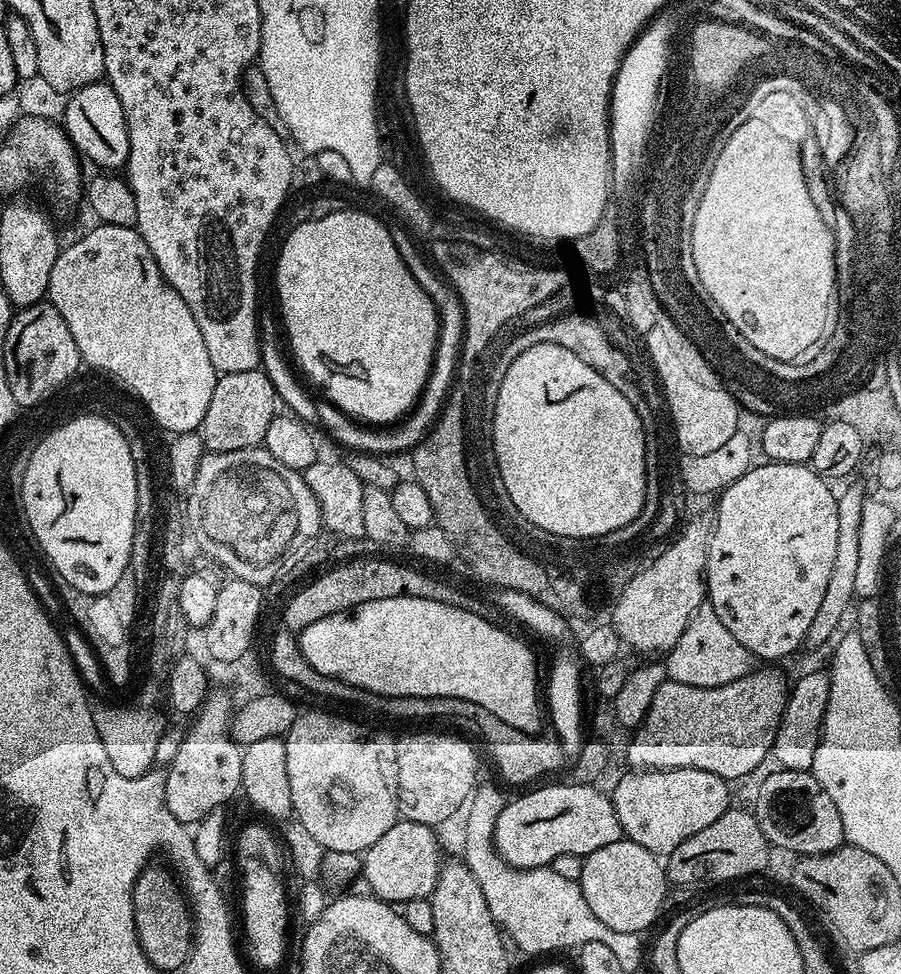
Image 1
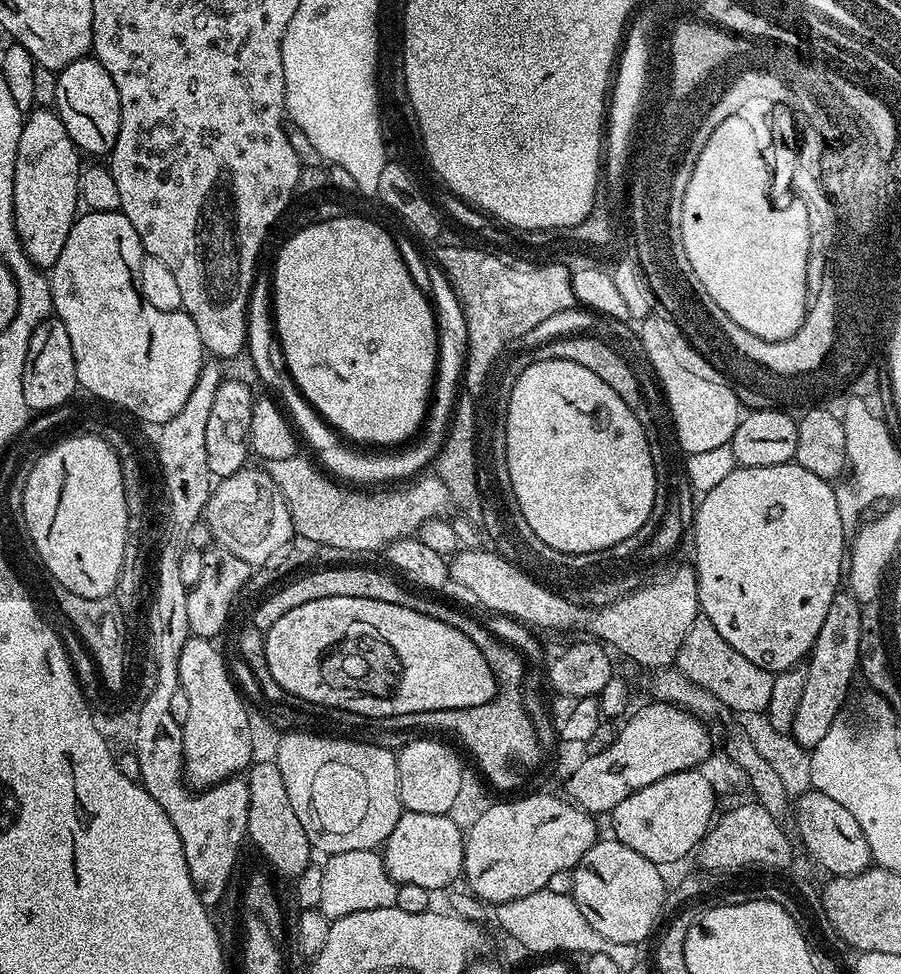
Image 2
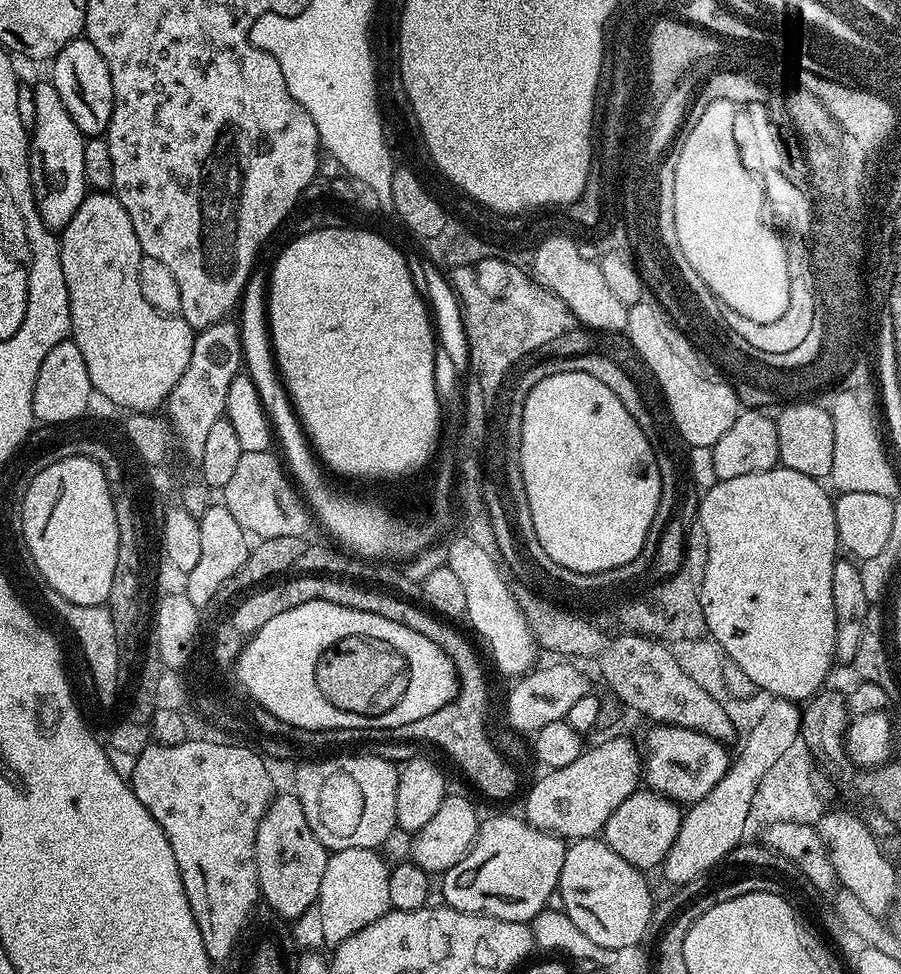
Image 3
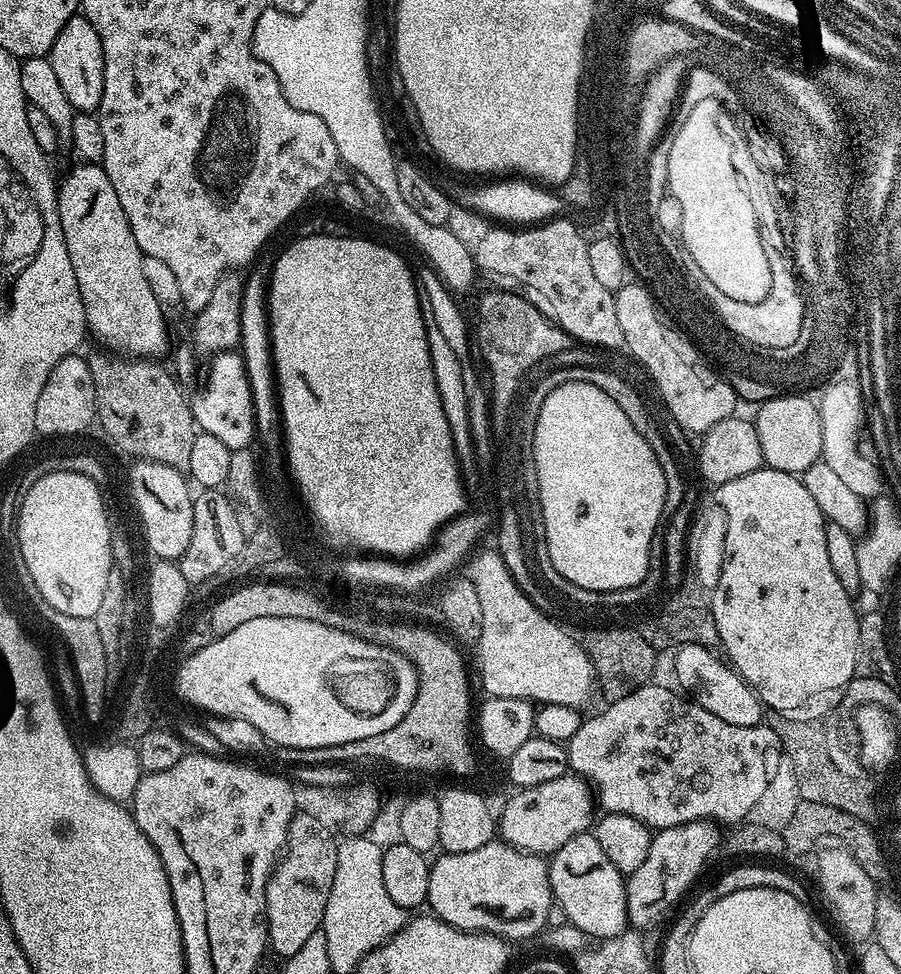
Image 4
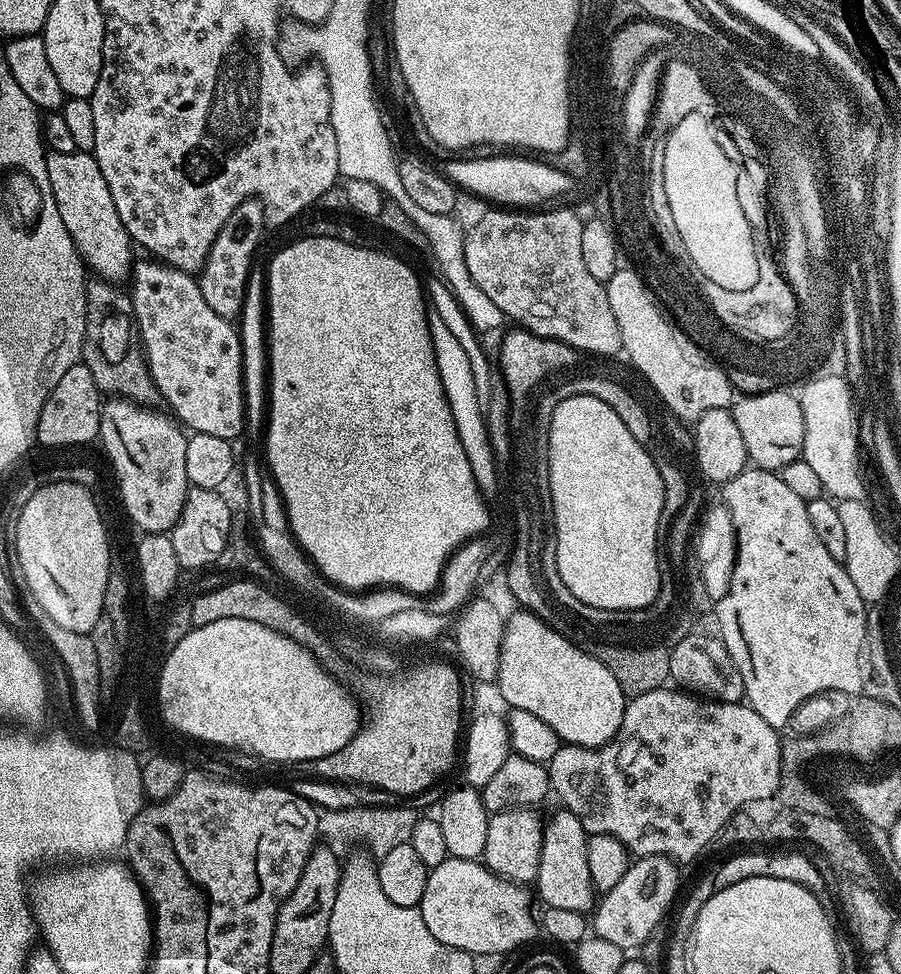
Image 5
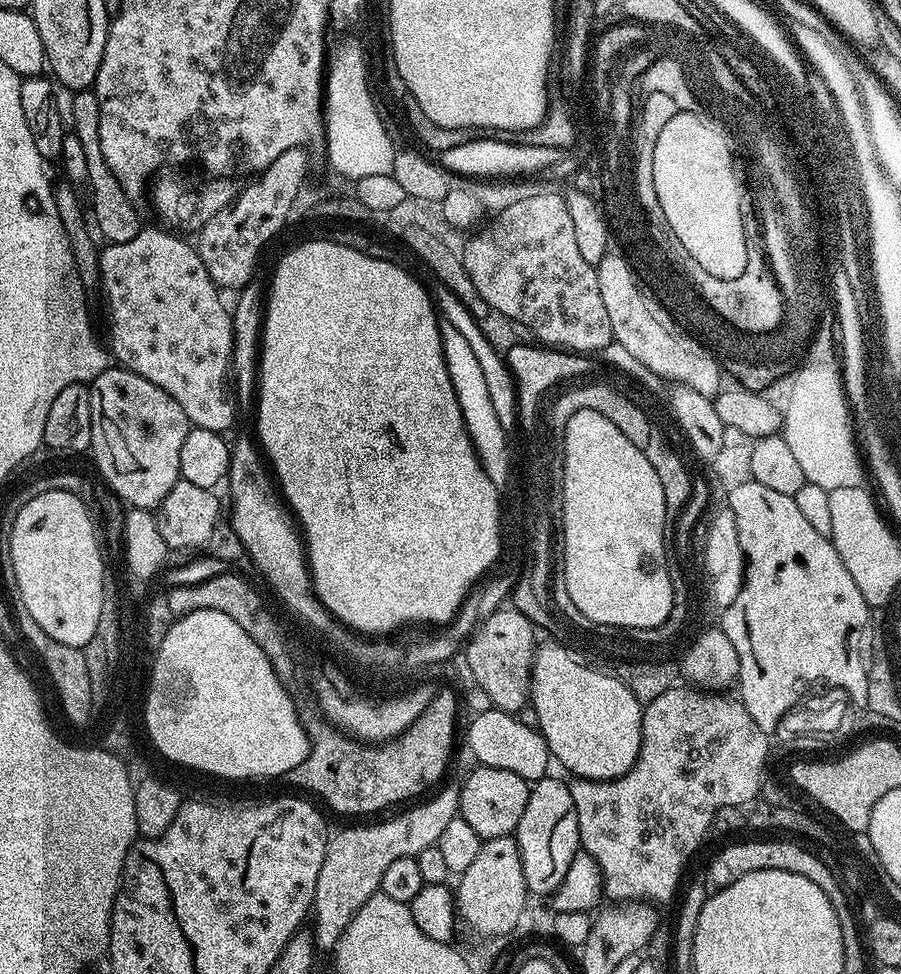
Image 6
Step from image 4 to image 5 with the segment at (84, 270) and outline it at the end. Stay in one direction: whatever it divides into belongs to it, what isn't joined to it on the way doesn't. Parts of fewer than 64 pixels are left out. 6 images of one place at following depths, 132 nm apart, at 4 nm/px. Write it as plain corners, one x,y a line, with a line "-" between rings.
79,150
70,154
49,151
46,155
46,178
50,178
50,190
54,194
58,214
62,214
62,226
66,226
85,265
104,280
127,281
134,263
134,242
128,236
126,226
122,226
122,218
118,218
114,198
110,198
110,186
106,186
106,178
102,178
95,156

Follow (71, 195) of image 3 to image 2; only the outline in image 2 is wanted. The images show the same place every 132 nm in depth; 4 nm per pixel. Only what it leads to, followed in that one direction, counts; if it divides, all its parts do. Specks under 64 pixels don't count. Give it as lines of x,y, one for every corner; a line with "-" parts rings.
51,107
40,108
27,113
22,126
22,138
18,138
16,151
16,165
14,166
14,214
12,222
16,224
16,233
20,239
20,246
28,259
41,270
51,269
54,262
58,262
58,254
66,246
66,234
74,226
78,209
81,207
80,174
82,171
82,153
76,144
66,134
66,126
62,118

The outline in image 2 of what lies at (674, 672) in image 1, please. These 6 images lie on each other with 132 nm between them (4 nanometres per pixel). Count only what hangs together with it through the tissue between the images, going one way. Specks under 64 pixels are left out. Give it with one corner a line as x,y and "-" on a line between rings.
702,614
696,617
674,662
677,671
694,684
710,691
728,710
746,714
767,711
775,673
754,665
754,662
734,650
715,629
714,624

